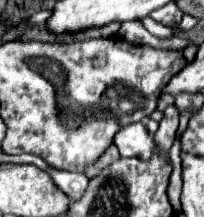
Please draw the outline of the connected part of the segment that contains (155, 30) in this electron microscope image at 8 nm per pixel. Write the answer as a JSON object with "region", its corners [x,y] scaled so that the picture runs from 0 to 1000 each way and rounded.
{"region":[[[730,74],[686,88],[686,97],[745,161],[789,180],[824,175],[853,157],[843,129],[828,129],[824,120],[799,120],[794,111],[760,101],[750,88],[735,88]]]}

